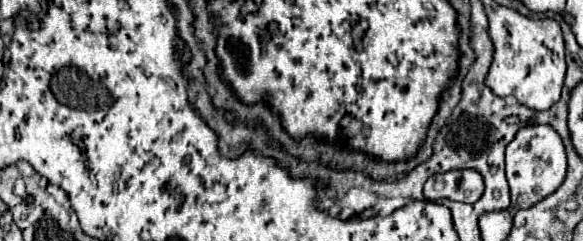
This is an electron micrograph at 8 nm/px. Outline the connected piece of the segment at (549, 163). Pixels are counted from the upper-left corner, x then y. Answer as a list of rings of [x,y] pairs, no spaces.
[[[548,125],[524,127],[506,147],[506,177],[510,183],[512,205],[516,211],[532,207],[546,195],[554,193],[566,177],[566,151],[560,135]]]

